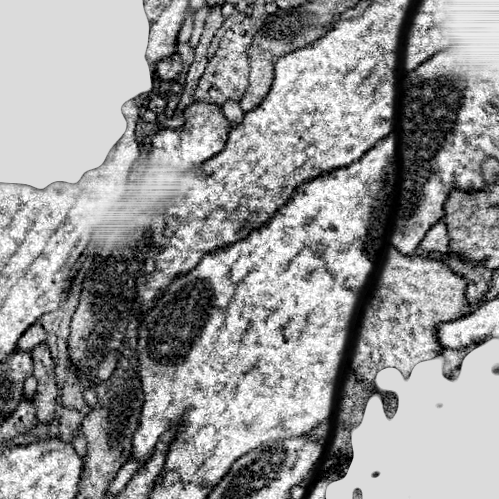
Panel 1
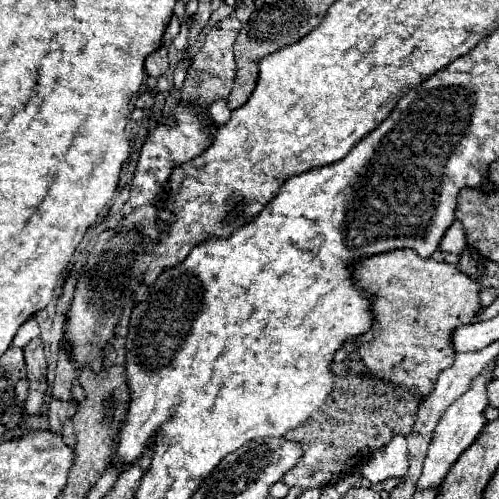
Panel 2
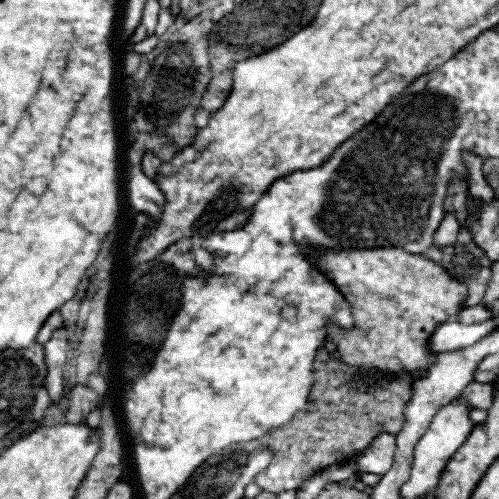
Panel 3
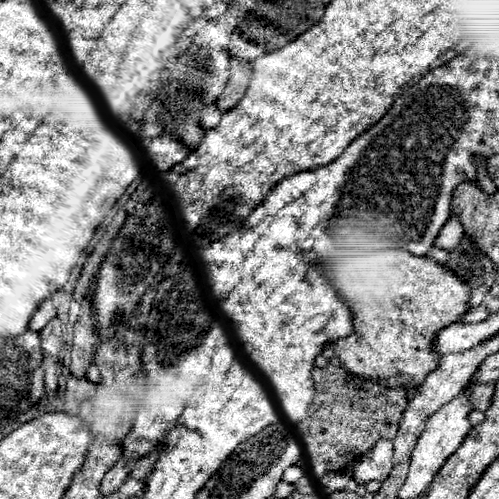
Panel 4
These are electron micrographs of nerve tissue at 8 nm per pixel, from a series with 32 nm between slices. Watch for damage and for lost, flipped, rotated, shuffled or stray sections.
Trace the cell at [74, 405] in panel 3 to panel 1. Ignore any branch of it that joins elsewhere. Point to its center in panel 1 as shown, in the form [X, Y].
[70, 419]

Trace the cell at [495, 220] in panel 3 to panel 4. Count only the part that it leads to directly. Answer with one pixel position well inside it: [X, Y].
[492, 220]

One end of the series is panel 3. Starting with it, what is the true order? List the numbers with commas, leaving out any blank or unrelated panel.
3, 4, 2, 1

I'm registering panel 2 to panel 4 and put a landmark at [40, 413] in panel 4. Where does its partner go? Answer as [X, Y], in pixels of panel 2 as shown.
[23, 428]

